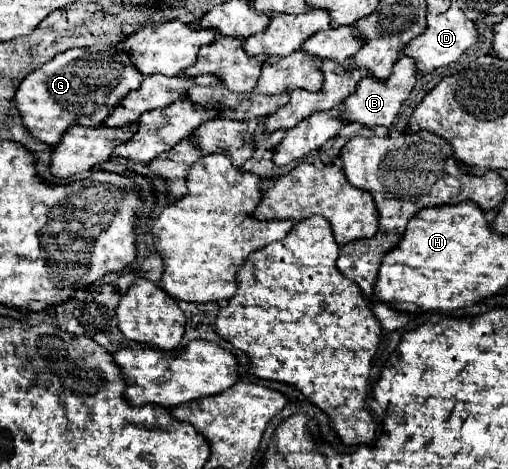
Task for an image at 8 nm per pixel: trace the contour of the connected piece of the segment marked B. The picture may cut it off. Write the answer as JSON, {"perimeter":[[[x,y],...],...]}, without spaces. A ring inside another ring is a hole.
{"perimeter":[[[400,57],[396,61],[396,65],[392,67],[392,77],[388,77],[384,81],[378,81],[374,77],[364,77],[358,83],[356,91],[344,101],[344,109],[342,109],[342,113],[338,117],[342,121],[346,121],[346,123],[360,123],[360,125],[364,125],[368,129],[378,127],[378,125],[390,127],[390,123],[394,121],[402,101],[410,95],[414,83],[416,83],[416,67],[414,67],[414,63],[408,57]]]}

